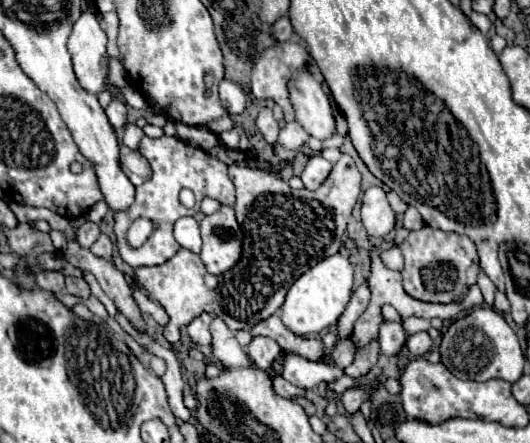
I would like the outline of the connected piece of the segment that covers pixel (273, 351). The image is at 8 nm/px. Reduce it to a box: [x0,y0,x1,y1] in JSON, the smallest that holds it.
[246,337,282,371]

